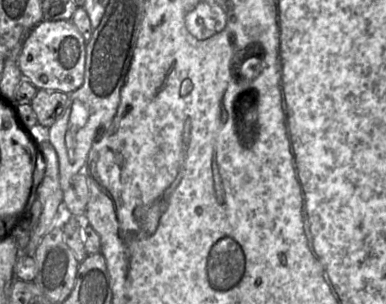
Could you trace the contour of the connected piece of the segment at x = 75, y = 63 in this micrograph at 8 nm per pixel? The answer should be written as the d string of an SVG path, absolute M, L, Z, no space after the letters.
M71 20L41 21L27 35L17 58L24 79L38 90L70 94L84 82L86 42Z

